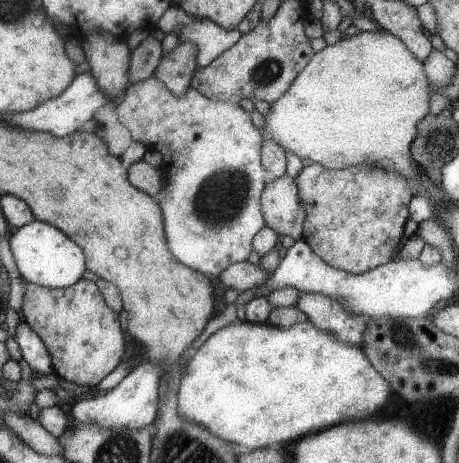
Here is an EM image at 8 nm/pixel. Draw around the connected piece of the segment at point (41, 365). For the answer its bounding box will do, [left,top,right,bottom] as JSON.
[15,319,55,377]

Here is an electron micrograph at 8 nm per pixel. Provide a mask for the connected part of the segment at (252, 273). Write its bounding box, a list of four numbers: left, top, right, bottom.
[217,261,270,293]

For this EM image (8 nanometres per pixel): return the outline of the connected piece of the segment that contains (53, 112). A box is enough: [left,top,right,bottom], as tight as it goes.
[4,72,112,138]

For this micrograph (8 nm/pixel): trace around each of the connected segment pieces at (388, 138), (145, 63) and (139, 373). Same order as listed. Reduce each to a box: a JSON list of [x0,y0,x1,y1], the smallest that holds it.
[[263,29,436,194],[128,35,162,84],[69,362,162,430]]

